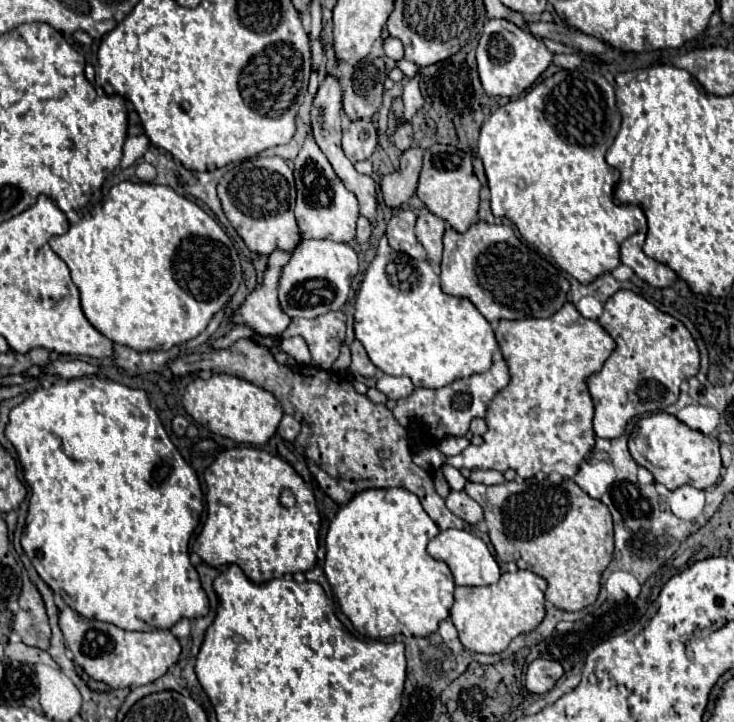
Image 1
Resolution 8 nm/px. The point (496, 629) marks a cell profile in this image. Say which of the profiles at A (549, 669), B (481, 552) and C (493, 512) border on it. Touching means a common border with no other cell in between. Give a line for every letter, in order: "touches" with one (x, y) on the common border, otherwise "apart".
A: apart
B: touches (481, 585)
C: touches (539, 576)

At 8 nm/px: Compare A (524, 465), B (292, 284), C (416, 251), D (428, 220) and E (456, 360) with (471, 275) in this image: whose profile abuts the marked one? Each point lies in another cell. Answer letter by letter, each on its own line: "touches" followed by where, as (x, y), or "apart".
A: touches (531, 317)
B: apart
C: apart
D: touches (442, 249)
E: touches (465, 298)

